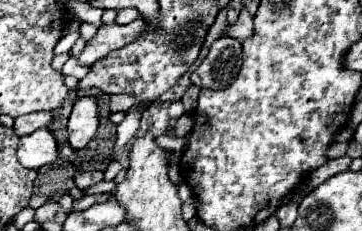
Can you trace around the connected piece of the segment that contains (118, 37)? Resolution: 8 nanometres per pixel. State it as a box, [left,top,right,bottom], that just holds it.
[79,16,143,66]

